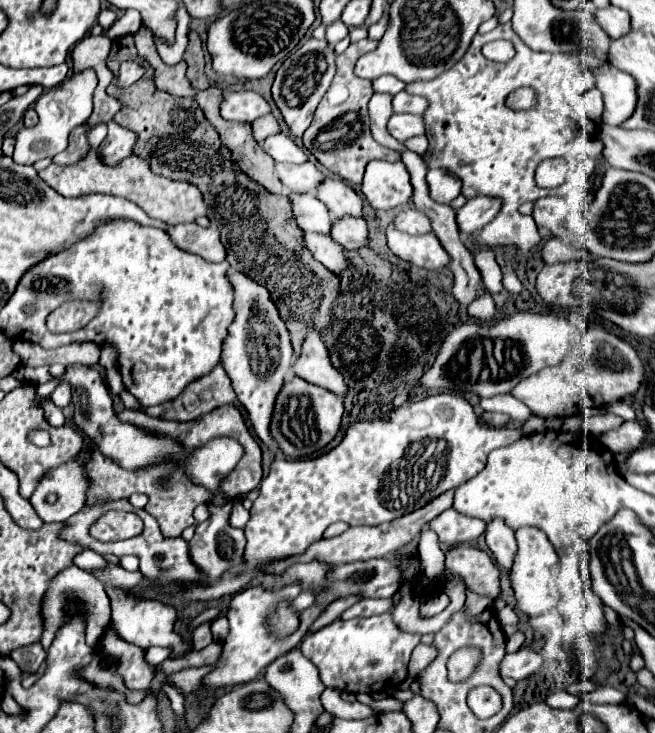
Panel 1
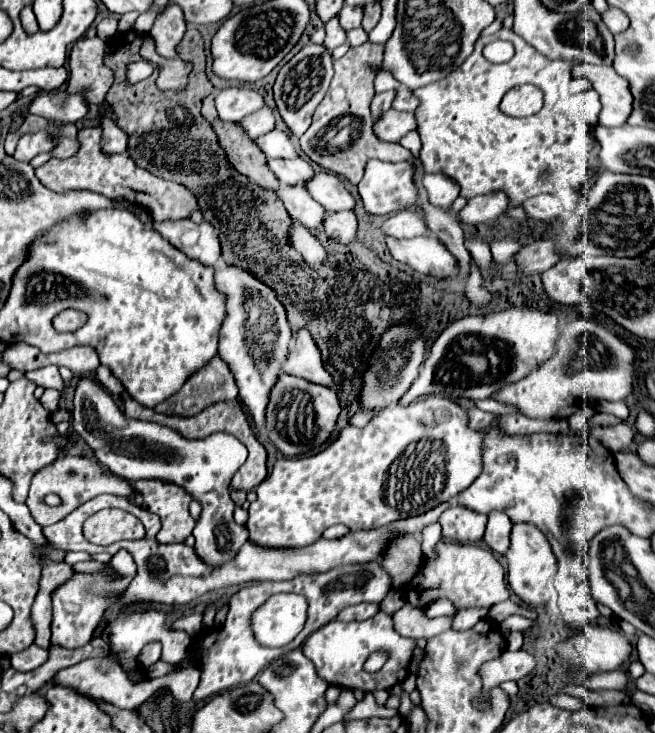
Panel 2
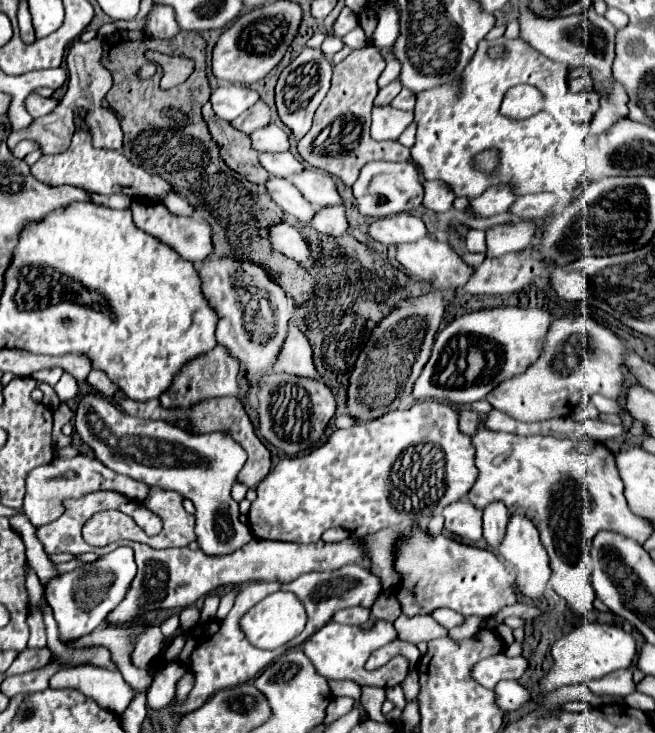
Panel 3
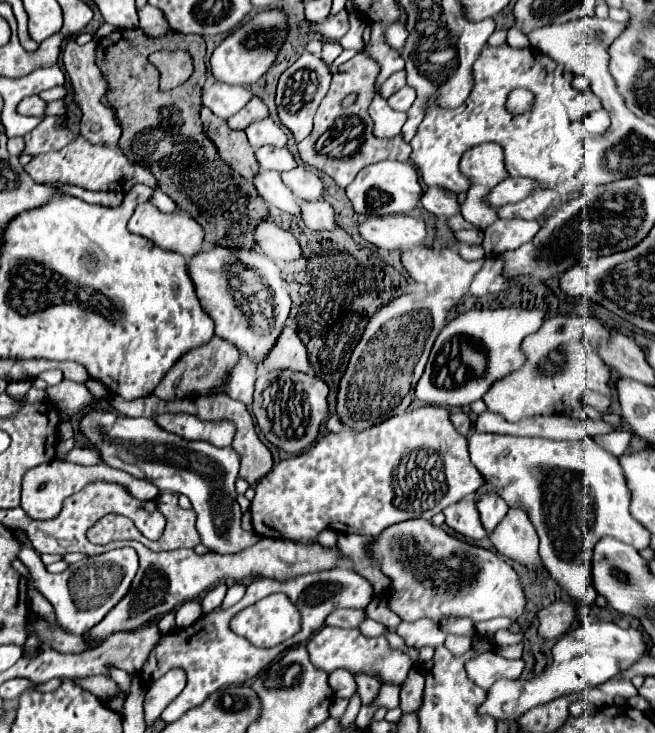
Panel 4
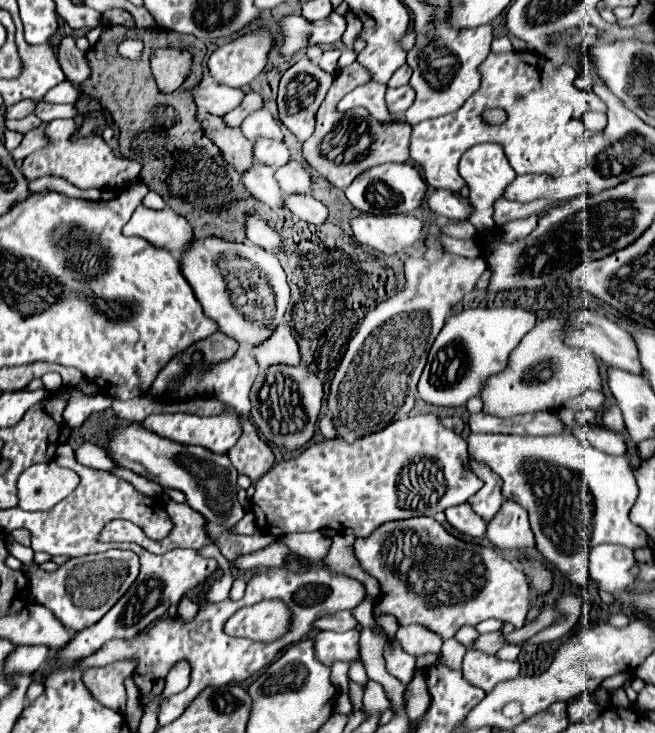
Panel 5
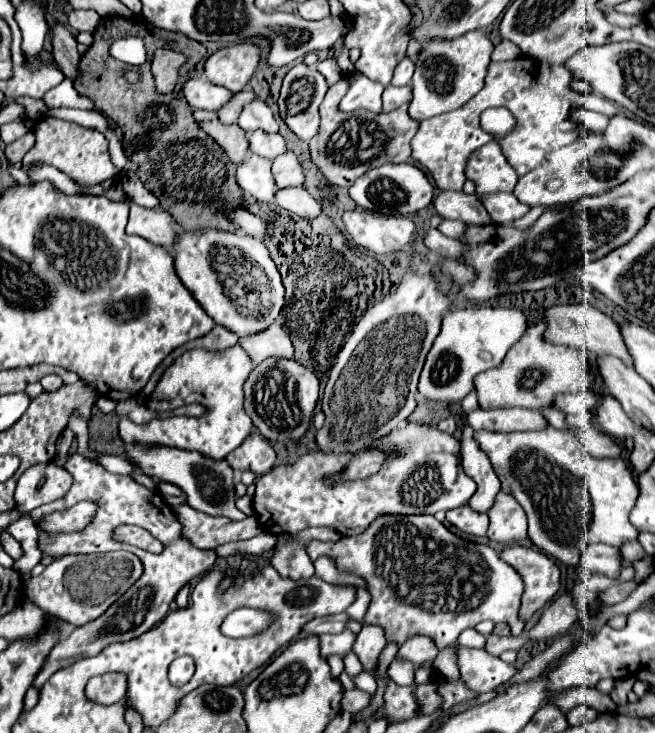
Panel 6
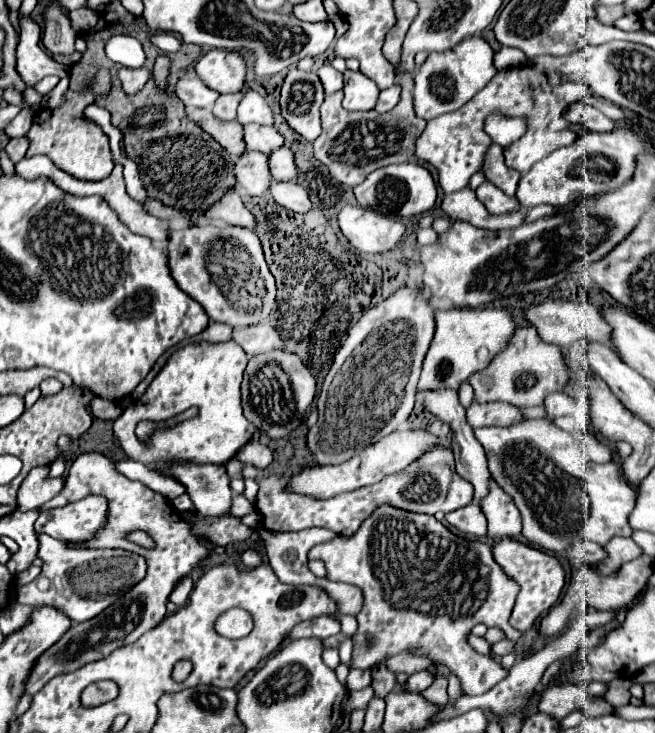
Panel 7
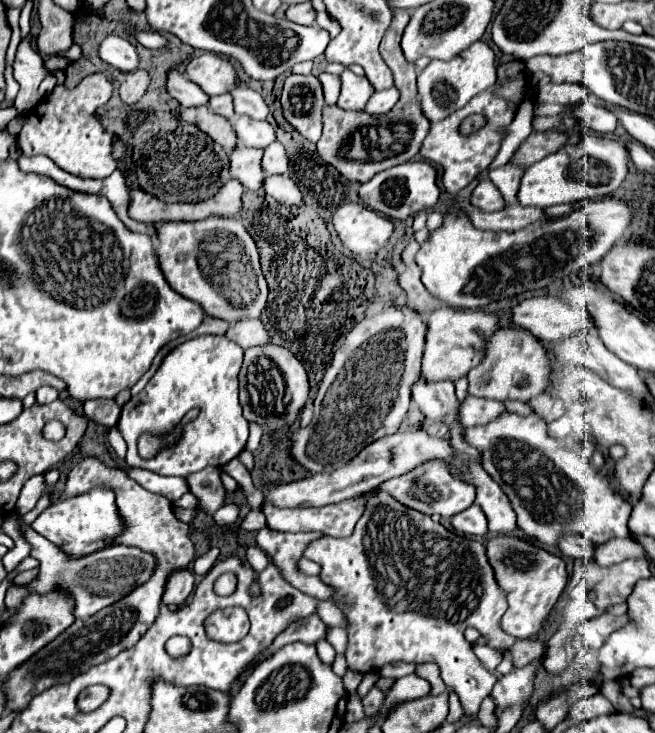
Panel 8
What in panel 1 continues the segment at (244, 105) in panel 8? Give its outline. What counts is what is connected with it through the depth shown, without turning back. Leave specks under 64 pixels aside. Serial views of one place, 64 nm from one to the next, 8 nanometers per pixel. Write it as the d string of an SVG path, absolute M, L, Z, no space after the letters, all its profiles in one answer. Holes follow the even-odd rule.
M276 134L270 136L262 148L276 160L276 162L288 162L288 164L304 164L308 158L306 154L294 144L292 138L284 136L284 134Z

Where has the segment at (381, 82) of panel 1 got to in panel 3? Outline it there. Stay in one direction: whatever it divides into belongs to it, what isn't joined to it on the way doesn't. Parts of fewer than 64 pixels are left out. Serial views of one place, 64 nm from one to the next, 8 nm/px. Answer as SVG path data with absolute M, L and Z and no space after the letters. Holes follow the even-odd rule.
M382 50L382 56L384 56L384 60L386 60L386 68L384 68L384 72L380 74L378 88L388 86L388 84L394 82L394 80L398 78L398 74L400 74L400 62L398 62L398 60L392 60L390 50Z

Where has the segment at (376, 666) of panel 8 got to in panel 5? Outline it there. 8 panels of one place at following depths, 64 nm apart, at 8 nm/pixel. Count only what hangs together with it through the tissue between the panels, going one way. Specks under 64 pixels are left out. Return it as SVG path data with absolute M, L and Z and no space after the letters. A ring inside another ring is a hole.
M408 518L398 522L382 524L372 536L358 538L354 544L356 558L370 572L378 578L382 588L382 598L376 604L374 612L378 614L392 614L398 618L398 624L424 624L438 632L444 640L452 638L454 632L464 624L478 624L486 618L498 618L512 622L516 628L522 628L526 620L526 612L530 606L530 590L526 582L526 574L520 572L512 562L500 556L500 552L492 548L482 548L472 542L464 542L452 534L448 534L442 524L434 518ZM318 531L288 534L280 540L284 540L284 544L294 548L294 552L300 552L302 556L322 556L332 544L332 539L323 537ZM468 650L462 662L462 672L470 684L490 692L498 682L516 678L520 674L520 662L504 662L495 655Z

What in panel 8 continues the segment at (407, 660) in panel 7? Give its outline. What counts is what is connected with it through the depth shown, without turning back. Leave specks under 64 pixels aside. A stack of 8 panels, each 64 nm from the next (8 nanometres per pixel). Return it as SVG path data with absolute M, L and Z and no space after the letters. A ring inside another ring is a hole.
M390 662L380 670L380 674L388 676L388 678L402 678L402 676L414 674L416 666L418 664L410 664L410 662Z

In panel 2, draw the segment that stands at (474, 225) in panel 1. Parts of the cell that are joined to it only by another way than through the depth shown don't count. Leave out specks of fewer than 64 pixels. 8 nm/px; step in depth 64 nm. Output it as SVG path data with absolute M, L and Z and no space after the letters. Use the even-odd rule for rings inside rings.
M504 192L476 196L476 198L470 198L468 204L460 210L460 222L470 226L490 224L500 214L504 214L504 208L508 208L508 196L504 196Z

